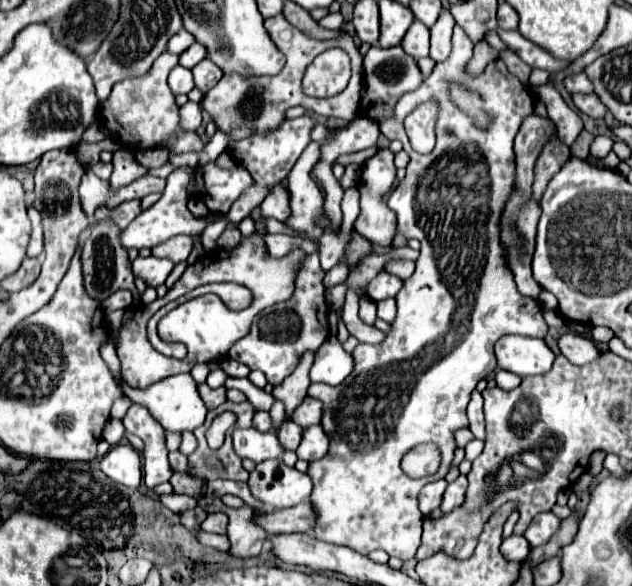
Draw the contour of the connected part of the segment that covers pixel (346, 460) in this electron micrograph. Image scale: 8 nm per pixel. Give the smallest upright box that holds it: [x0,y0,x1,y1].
[308,25,548,561]

